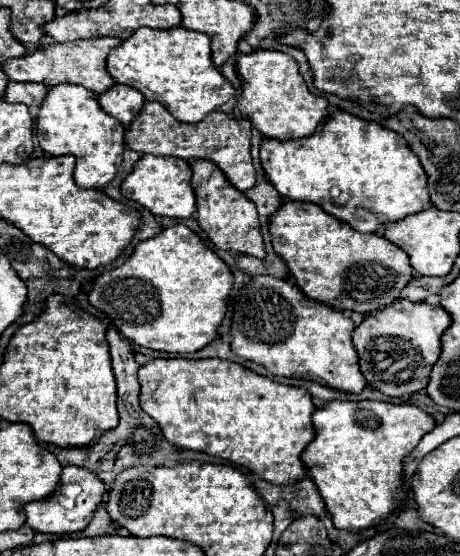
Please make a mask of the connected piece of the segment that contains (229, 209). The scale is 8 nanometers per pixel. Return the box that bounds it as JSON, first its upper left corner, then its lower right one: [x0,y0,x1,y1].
[192,161,266,259]

